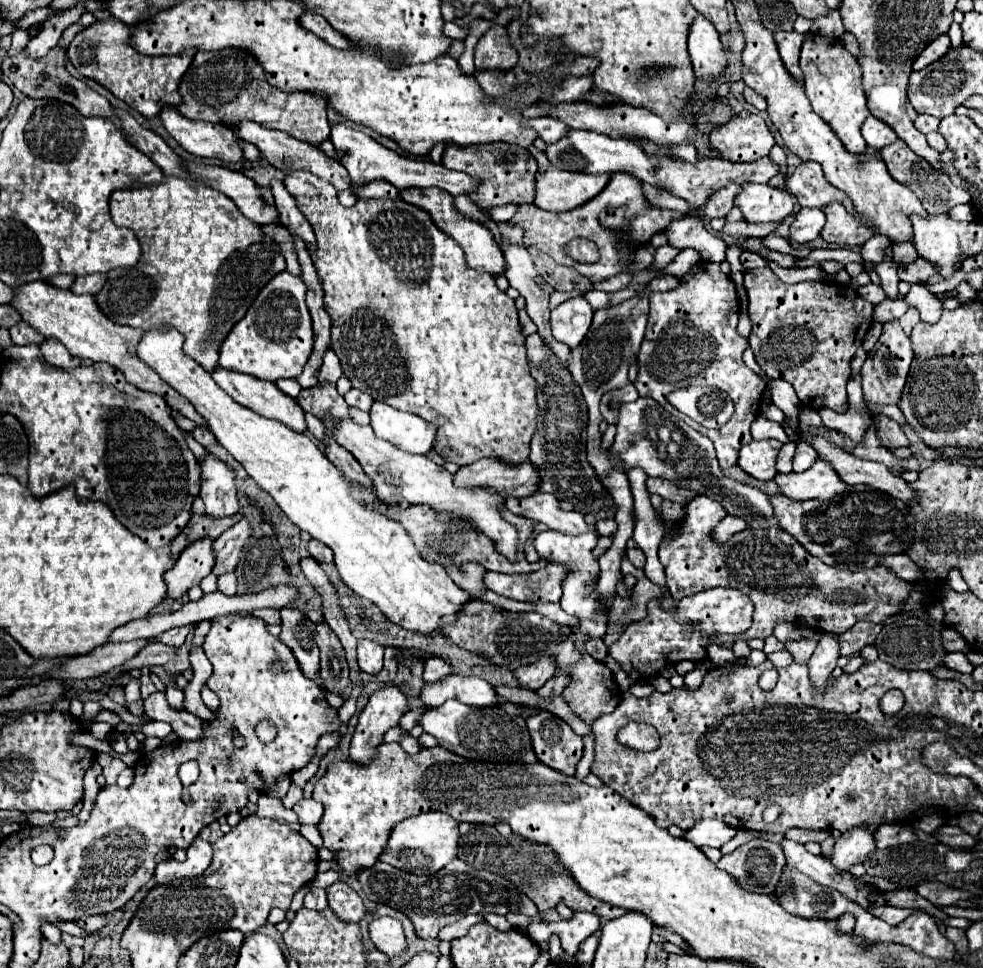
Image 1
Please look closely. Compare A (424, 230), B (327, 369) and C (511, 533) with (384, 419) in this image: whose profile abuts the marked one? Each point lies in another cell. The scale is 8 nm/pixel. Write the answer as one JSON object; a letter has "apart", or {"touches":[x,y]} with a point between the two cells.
{"A":{"touches":[412,413]},"B":"apart","C":{"touches":[393,443]}}

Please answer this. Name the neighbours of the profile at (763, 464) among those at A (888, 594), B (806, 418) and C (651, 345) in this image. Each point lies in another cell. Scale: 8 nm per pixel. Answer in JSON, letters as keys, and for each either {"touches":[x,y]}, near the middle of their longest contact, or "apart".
{"A":"apart","B":"apart","C":{"touches":[740,450]}}

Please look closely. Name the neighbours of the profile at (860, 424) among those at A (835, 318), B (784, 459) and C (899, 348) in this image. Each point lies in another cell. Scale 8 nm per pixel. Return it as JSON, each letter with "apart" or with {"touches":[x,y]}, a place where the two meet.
{"A":{"touches":[845,388]},"B":"apart","C":{"touches":[861,377]}}

